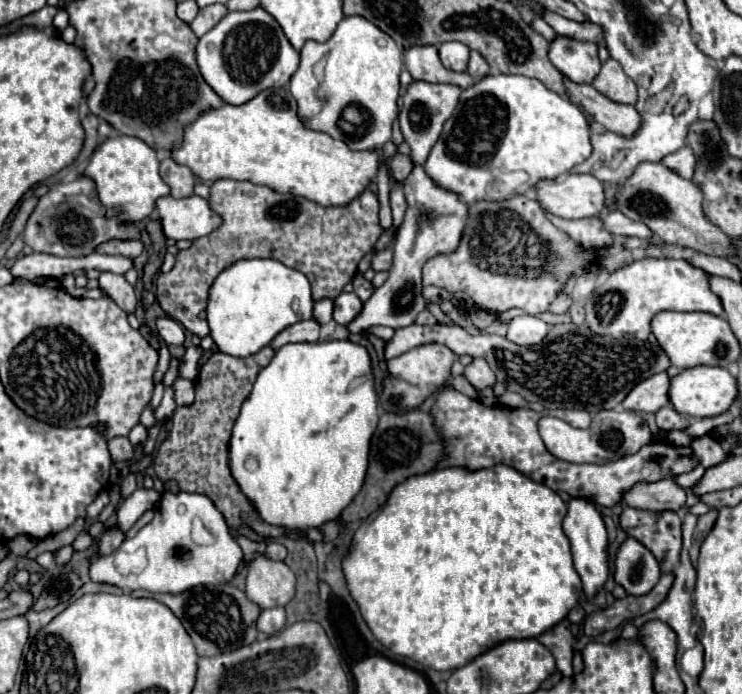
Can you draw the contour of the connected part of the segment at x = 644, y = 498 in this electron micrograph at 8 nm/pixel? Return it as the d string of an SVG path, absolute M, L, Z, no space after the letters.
M661 479L655 483L639 481L631 489L623 491L621 505L647 511L679 511L685 505L685 491L671 479Z

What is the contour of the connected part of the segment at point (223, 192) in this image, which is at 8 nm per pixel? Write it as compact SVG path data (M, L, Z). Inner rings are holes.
M219 179L211 185L211 195L209 195L209 207L221 215L223 223L211 231L205 237L199 237L191 243L189 249L183 249L175 257L175 267L169 273L161 273L157 279L157 301L161 309L181 323L187 331L191 331L197 337L205 337L209 333L207 321L199 319L199 313L207 305L207 291L215 277L231 263L239 259L255 259L255 257L271 257L287 267L293 267L301 273L311 283L311 293L313 299L335 299L343 287L353 279L359 261L363 259L365 253L369 253L375 247L375 241L381 235L379 227L379 201L377 197L367 189L363 195L359 195L353 203L347 207L321 207L309 199L303 199L297 195L283 195L277 193L269 187L255 185L251 181L235 181L235 179Z

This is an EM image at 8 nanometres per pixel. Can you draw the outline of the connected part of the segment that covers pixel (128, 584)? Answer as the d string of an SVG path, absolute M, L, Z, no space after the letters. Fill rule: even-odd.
M163 493L159 507L155 509L155 517L151 523L147 523L135 537L123 541L121 549L125 553L133 553L133 549L145 547L147 553L147 565L141 573L127 573L123 575L115 567L115 557L99 557L95 563L91 563L89 577L95 583L107 583L115 585L119 589L147 589L153 593L183 593L195 585L219 585L229 583L235 575L235 569L239 567L239 561L243 559L241 547L231 537L229 527L223 519L223 515L213 507L213 501L199 493ZM193 517L199 517L201 521L207 521L207 531L215 537L211 545L197 545L191 541L191 521Z

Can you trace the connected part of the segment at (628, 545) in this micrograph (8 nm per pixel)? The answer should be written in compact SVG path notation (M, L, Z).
M627 537L615 555L615 583L629 595L645 595L655 587L659 577L659 563L653 553L637 539Z

